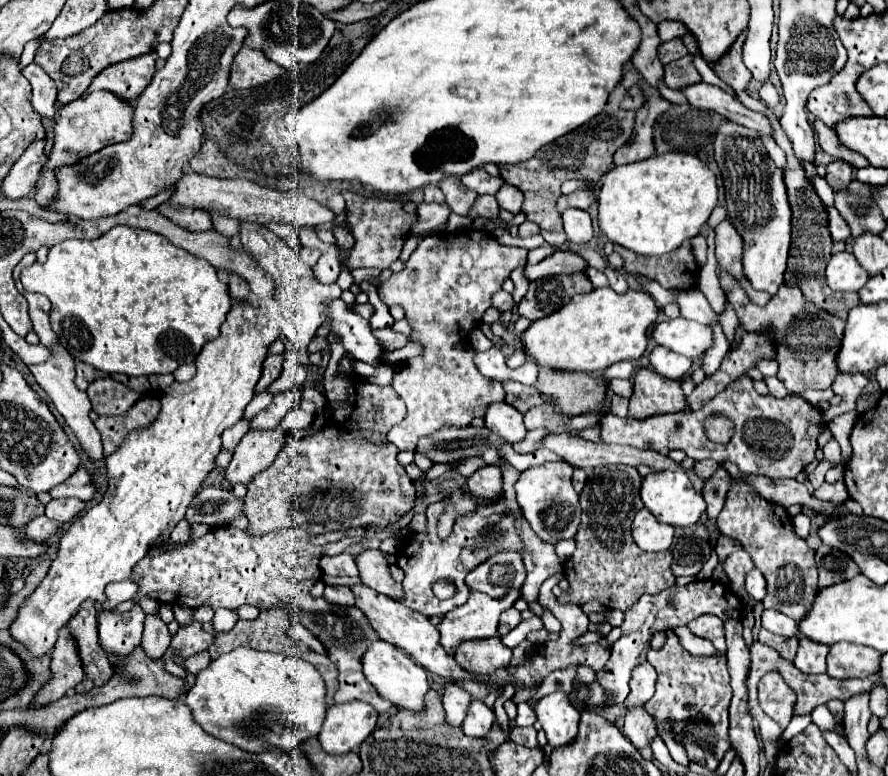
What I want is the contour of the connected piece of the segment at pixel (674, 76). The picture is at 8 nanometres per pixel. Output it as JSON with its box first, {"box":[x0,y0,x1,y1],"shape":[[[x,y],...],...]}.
{"box":[664,55,702,89],"shape":[[[686,55],[686,57],[678,59],[676,63],[664,65],[664,81],[670,89],[680,89],[680,87],[702,81],[702,77],[696,71],[696,67],[692,65],[692,55]]]}

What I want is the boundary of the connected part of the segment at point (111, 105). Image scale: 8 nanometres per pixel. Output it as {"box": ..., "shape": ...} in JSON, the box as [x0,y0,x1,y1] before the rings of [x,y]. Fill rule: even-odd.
{"box":[34,91,136,205],"shape":[[[94,91],[94,93],[88,93],[88,95],[80,97],[78,101],[72,101],[68,105],[64,105],[64,109],[60,111],[60,117],[56,121],[56,127],[54,127],[52,155],[50,155],[46,167],[42,169],[40,187],[38,187],[36,197],[34,197],[36,203],[46,205],[56,191],[56,183],[52,183],[52,169],[54,167],[66,165],[66,163],[76,163],[78,159],[82,159],[86,155],[92,155],[106,145],[128,141],[130,135],[132,135],[134,109],[136,109],[134,101],[124,101],[112,91]],[[68,153],[74,153],[74,159]]]}

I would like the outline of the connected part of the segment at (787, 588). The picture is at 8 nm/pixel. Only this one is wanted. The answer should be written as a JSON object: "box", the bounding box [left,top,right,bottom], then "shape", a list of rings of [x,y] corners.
{"box":[716,485,818,621],"shape":[[[736,485],[728,491],[726,505],[724,505],[724,509],[720,511],[720,515],[716,519],[716,527],[720,529],[722,535],[738,539],[742,543],[744,551],[752,557],[756,569],[760,569],[762,575],[766,577],[768,595],[764,597],[764,607],[766,609],[776,609],[784,615],[790,615],[794,621],[800,621],[808,613],[808,607],[810,607],[812,599],[816,597],[818,573],[816,573],[814,551],[808,547],[808,543],[804,539],[800,539],[794,533],[794,525],[792,525],[792,519],[790,519],[788,511],[784,507],[776,507],[774,503],[768,503],[766,499],[760,499],[760,495],[756,495],[756,491],[752,491],[752,487]]]}

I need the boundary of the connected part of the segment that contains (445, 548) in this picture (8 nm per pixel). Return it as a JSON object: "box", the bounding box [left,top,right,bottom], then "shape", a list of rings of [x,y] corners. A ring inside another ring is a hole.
{"box":[396,461,524,617],"shape":[[[502,461],[500,465],[502,469],[502,495],[500,499],[494,501],[478,501],[476,509],[468,515],[460,515],[452,527],[452,533],[446,539],[440,539],[438,535],[438,517],[446,511],[444,501],[436,501],[430,503],[426,509],[426,533],[418,533],[416,539],[410,539],[404,547],[400,545],[396,557],[396,565],[404,569],[406,577],[402,581],[404,591],[406,591],[406,599],[402,599],[402,603],[414,611],[420,611],[426,617],[432,615],[446,615],[448,611],[452,611],[454,607],[462,605],[468,601],[470,589],[466,587],[464,577],[478,567],[480,563],[484,563],[488,557],[492,557],[494,553],[500,551],[516,551],[522,553],[524,551],[524,541],[518,535],[516,529],[516,521],[522,519],[522,509],[516,501],[516,491],[514,485],[520,479],[520,471],[514,469],[508,461]],[[436,579],[452,579],[458,585],[458,593],[452,599],[440,601],[434,593],[432,593],[432,583]]]}

